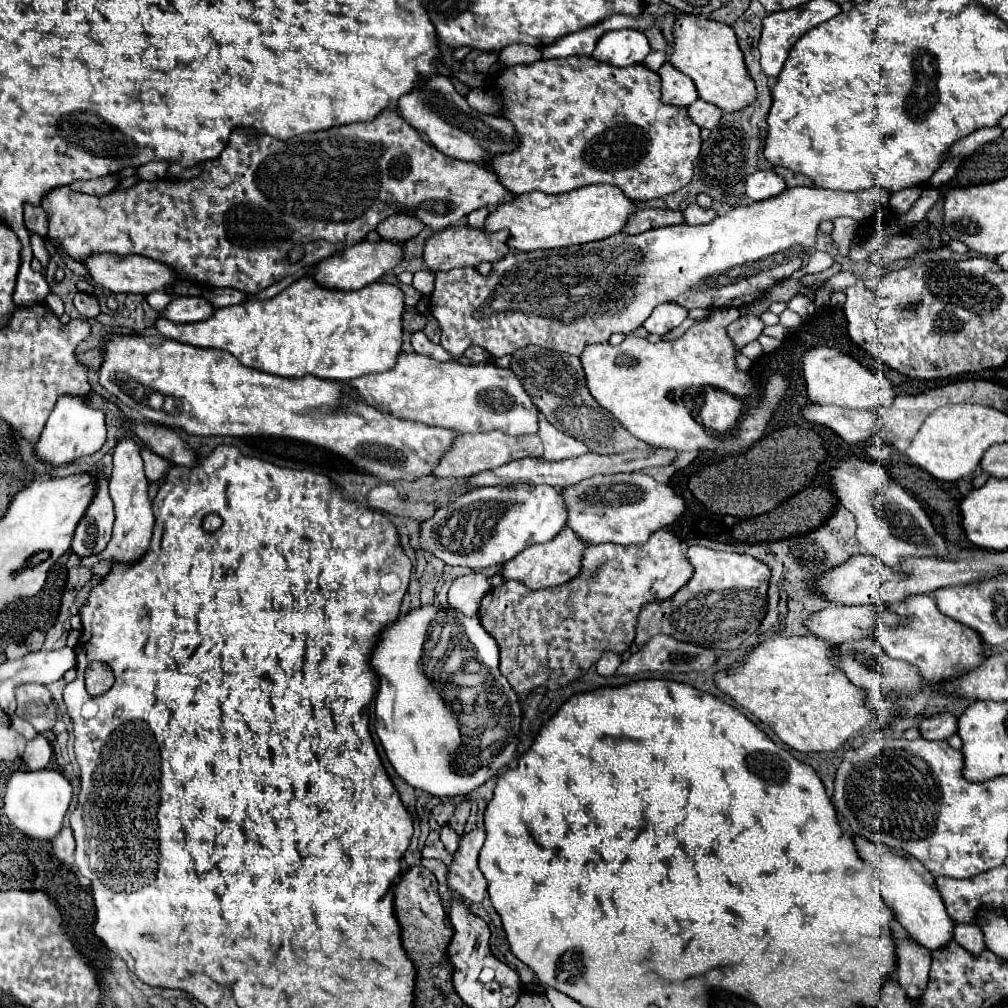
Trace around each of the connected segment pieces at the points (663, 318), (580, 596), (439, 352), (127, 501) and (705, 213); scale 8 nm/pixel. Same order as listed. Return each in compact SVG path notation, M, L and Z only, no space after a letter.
M663 303L659 305L643 323L643 327L649 333L659 333L665 335L671 329L675 329L677 325L681 325L681 321L687 317L687 309L675 305L675 303Z
M659 529L651 533L647 543L643 545L589 545L581 557L579 575L563 585L531 591L519 581L503 581L499 587L493 587L483 597L479 607L479 619L501 649L499 669L503 677L507 677L511 687L522 699L529 696L539 685L551 691L567 687L579 675L587 673L589 667L595 665L599 657L607 651L619 655L629 651L635 639L635 627L641 607L651 601L669 599L689 581L691 575L693 567L687 563L681 541L669 529Z
M415 331L415 333L411 335L411 345L413 345L415 353L419 353L419 355L429 355L429 357L439 359L439 361L451 361L451 359L453 359L453 355L445 353L443 347L433 345L423 331Z
M123 437L113 453L113 473L109 477L109 493L115 505L115 527L113 527L113 537L109 545L103 549L101 555L95 557L80 558L80 564L92 567L99 561L109 561L113 563L135 563L139 561L145 551L149 549L151 533L153 533L153 511L151 511L151 501L147 495L147 479L143 473L143 459L139 455L139 445L135 443L133 437Z
M697 203L687 205L687 209L683 211L683 217L685 217L685 223L687 225L703 225L703 223L709 223L715 215L717 215L715 209L703 209Z

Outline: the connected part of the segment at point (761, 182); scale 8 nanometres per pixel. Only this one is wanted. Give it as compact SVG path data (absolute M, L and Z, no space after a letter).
M755 171L745 181L745 195L751 201L763 201L785 191L785 181L775 171Z

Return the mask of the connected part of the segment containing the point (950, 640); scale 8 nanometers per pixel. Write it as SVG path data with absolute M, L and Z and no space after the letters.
M911 595L901 603L885 605L887 611L901 617L899 625L875 625L875 638L889 657L905 659L921 669L923 679L927 681L941 681L953 677L961 671L969 671L979 661L983 661L983 645L975 631L967 629L965 625L947 619L935 605L929 595Z

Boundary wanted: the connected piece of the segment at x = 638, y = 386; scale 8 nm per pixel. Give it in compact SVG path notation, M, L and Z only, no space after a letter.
M735 307L715 309L705 323L693 325L675 341L651 343L643 337L627 335L621 345L595 343L587 345L581 353L581 365L587 379L587 389L595 401L607 409L631 435L649 443L651 447L667 447L675 451L717 451L717 453L739 453L755 443L773 413L785 395L787 381L781 375L771 377L765 397L759 407L753 407L745 415L735 433L727 437L713 437L701 427L689 409L683 405L685 395L691 393L691 387L721 387L735 397L749 395L753 381L747 373L737 371L735 367L735 347L727 335L727 325L739 317Z

